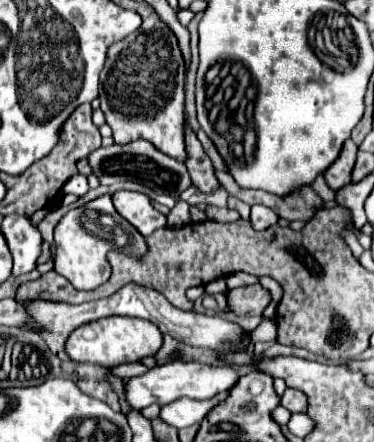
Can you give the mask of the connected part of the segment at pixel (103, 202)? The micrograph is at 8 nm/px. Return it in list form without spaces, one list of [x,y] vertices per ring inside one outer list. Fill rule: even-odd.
[[[99,196],[85,206],[69,210],[55,228],[55,272],[65,276],[77,290],[95,290],[103,286],[111,276],[111,264],[107,254],[111,250],[127,256],[145,256],[149,246],[145,238],[113,208],[111,196]],[[89,228],[89,230],[85,230]]]

